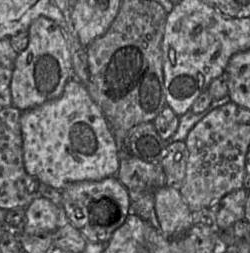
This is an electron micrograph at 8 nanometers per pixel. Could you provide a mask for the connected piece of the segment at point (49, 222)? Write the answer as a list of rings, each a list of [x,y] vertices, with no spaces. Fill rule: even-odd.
[[[38,197],[25,208],[22,232],[28,235],[54,232],[65,219],[63,207],[59,208],[45,197]]]

